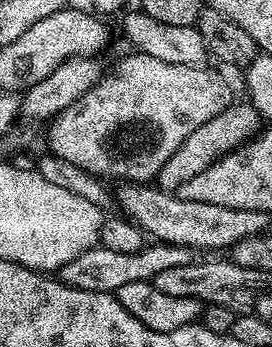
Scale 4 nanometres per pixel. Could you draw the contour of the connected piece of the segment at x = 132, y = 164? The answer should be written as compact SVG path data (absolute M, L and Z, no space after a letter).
M128 52L113 74L105 73L96 86L51 119L47 149L54 156L70 160L70 164L78 164L78 168L95 174L101 180L116 178L117 183L151 183L170 156L196 128L213 120L214 116L234 102L227 80L208 69L207 65L166 64L166 60L154 60L154 56Z

